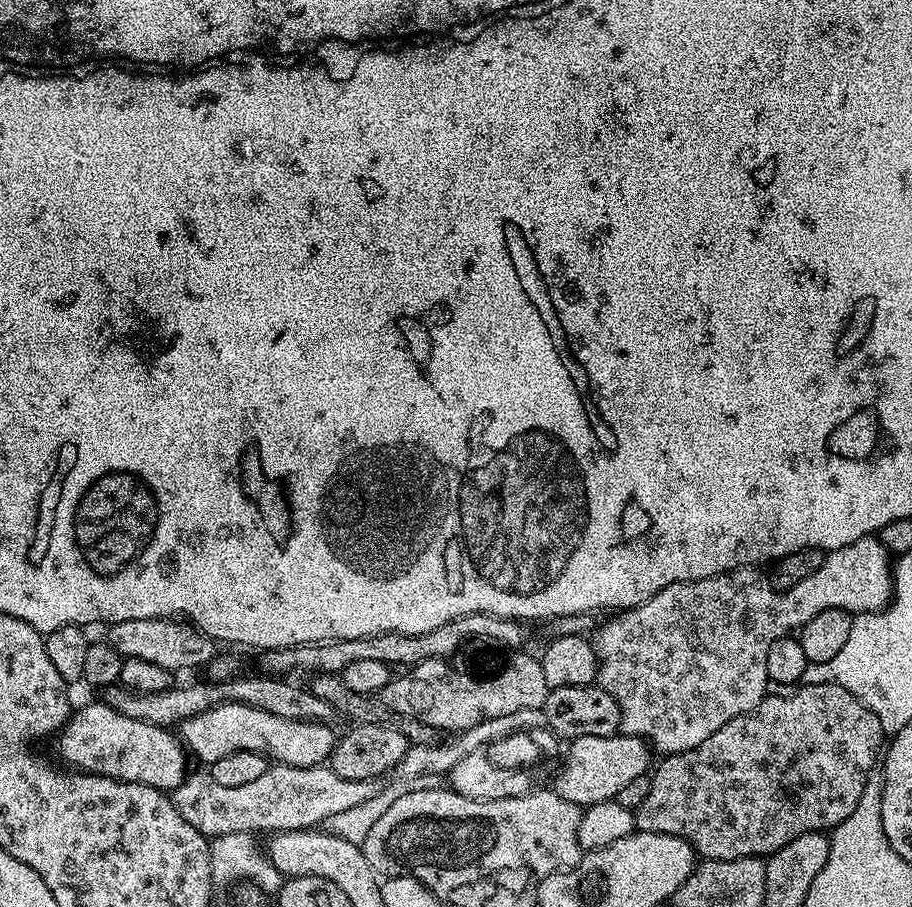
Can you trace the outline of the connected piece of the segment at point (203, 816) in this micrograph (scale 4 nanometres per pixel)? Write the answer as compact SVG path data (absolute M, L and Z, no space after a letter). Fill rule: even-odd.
M273 763L254 782L246 786L221 786L207 771L185 775L170 795L178 814L206 837L248 832L302 832L323 825L334 814L362 806L366 798L374 798L382 784L379 779L350 781L339 777L328 766L303 768Z

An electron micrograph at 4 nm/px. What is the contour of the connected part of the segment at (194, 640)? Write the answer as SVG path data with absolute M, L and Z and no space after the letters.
M134 618L126 622L107 625L106 642L124 659L143 658L169 670L196 668L207 665L218 654L217 641L211 640L205 632L188 622L176 618Z

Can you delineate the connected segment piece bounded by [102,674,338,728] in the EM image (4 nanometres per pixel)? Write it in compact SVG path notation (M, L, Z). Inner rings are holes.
M241 674L233 680L188 684L185 688L173 686L158 694L142 694L132 692L123 686L108 686L103 689L102 700L114 710L118 710L118 714L126 714L126 718L138 718L138 722L150 722L159 728L178 726L186 718L202 714L202 710L210 710L219 704L229 704L232 700L250 706L254 710L266 710L266 714L278 714L278 718L316 720L320 724L327 725L333 723L332 719L337 719L338 713L330 706L330 702L322 702L322 698L318 698L307 687L299 688L298 685L286 681L289 679L277 678L272 674L263 675Z

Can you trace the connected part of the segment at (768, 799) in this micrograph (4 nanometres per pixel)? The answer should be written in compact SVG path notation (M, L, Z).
M804 684L787 696L765 695L764 701L755 710L746 716L739 716L726 722L726 726L722 726L722 730L710 734L710 738L706 738L706 742L685 752L665 755L661 759L664 761L657 766L656 773L654 773L654 768L650 776L650 794L646 794L642 806L638 806L634 810L636 828L642 832L670 834L682 838L686 842L690 842L697 857L705 860L733 860L747 856L767 858L772 853L782 850L782 846L786 846L786 842L794 842L794 838L798 838L802 834L831 830L837 828L846 818L850 818L854 806L858 806L858 798L862 798L862 790L866 786L866 778L870 774L870 770L877 767L876 751L880 748L880 739L885 739L885 736L884 729L880 727L878 718L874 718L871 710L857 696L850 694L850 690L837 684Z

